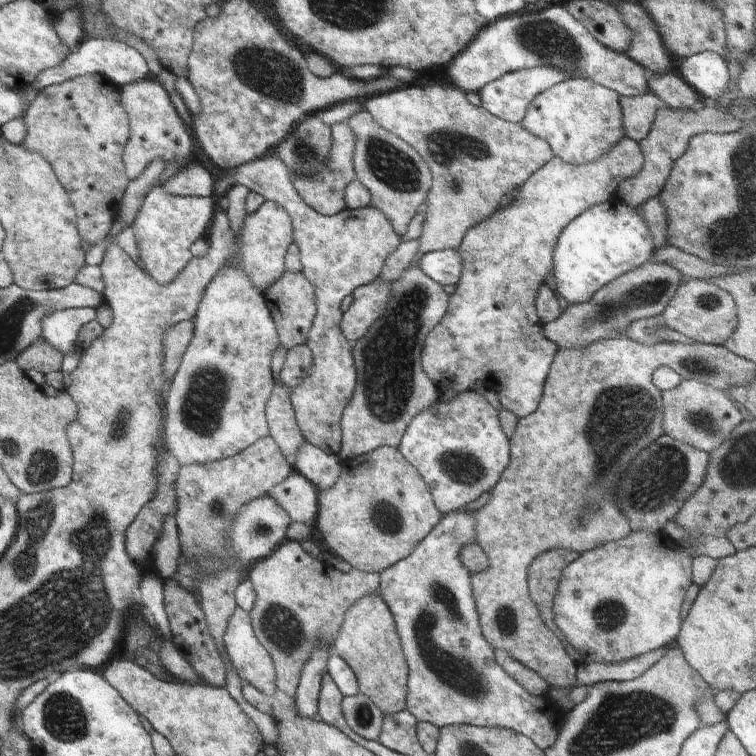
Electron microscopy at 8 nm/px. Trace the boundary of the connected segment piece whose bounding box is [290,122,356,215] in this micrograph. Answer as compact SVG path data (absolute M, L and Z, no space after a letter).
M345 122L334 125L331 128L331 133L333 143L329 152L329 159L325 162L325 167L322 167L319 174L310 175L309 177L295 175L294 173L290 174L292 184L300 195L300 198L308 206L311 206L315 211L323 215L335 215L347 208L347 204L345 203L345 188L352 181L356 180L353 167L356 140L354 133Z

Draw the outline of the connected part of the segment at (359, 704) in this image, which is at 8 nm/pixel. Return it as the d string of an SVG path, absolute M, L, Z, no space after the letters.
M360 692L343 697L341 709L348 726L366 740L378 740L383 725L383 712Z

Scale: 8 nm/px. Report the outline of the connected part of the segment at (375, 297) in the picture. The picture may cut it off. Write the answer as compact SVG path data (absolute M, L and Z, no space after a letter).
M376 277L371 283L359 286L352 292L352 302L340 321L340 328L352 348L368 332L372 323L384 314L391 297L391 284Z

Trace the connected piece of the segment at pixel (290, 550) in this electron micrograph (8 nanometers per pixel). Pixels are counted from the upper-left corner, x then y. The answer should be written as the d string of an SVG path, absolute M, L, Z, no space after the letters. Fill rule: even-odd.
M290 539L284 540L266 557L252 562L246 578L250 579L256 593L254 606L249 612L256 638L272 657L277 672L277 688L294 699L302 669L311 653L321 643L333 646L348 609L362 597L376 593L379 585L379 573L365 573L358 569L343 573L328 562L316 560L298 541Z

